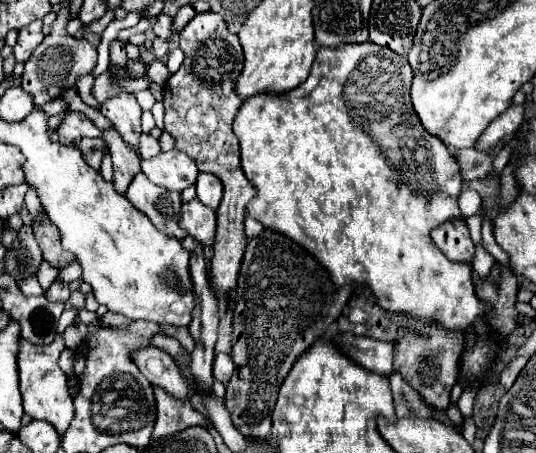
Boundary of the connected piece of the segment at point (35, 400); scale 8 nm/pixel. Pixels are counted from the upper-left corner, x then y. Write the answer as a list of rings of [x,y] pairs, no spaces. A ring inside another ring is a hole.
[[[57,334],[49,346],[35,346],[35,344],[29,344],[27,340],[21,340],[21,352],[19,352],[19,378],[21,378],[23,408],[31,418],[47,420],[49,424],[53,424],[59,436],[67,432],[73,420],[73,414],[75,414],[73,398],[67,388],[67,376],[57,364],[63,350],[65,350],[63,336]]]

